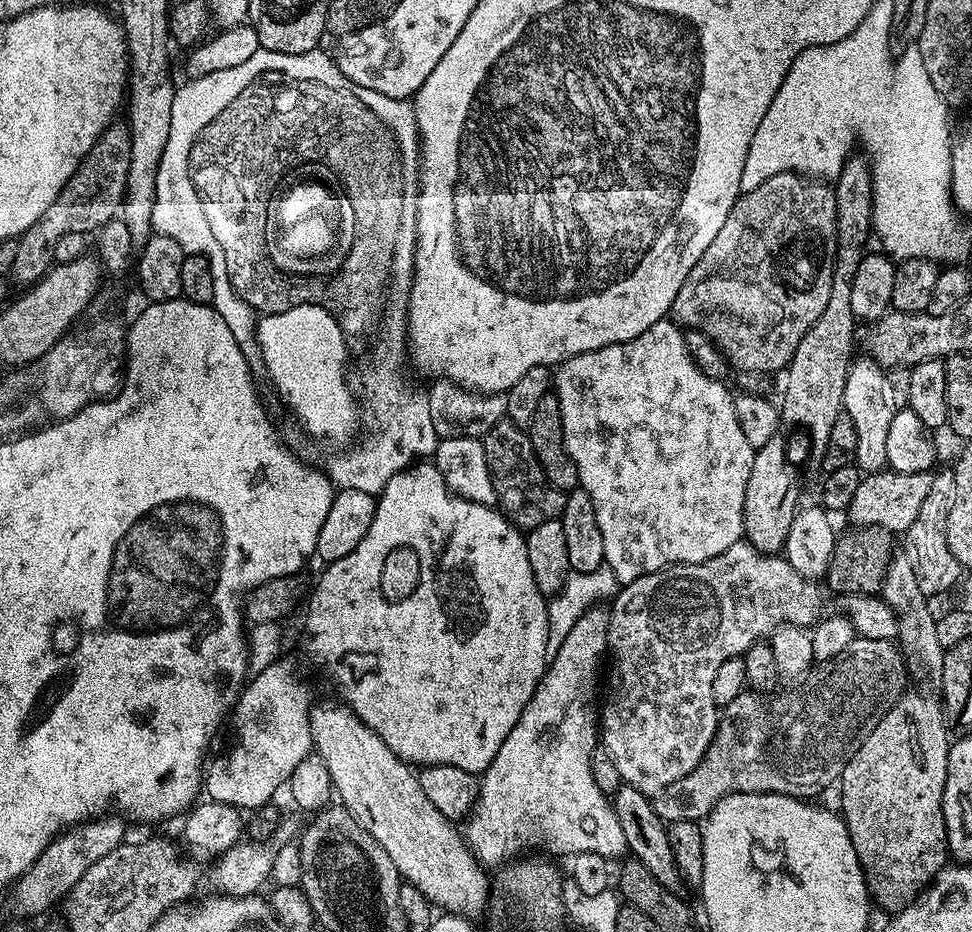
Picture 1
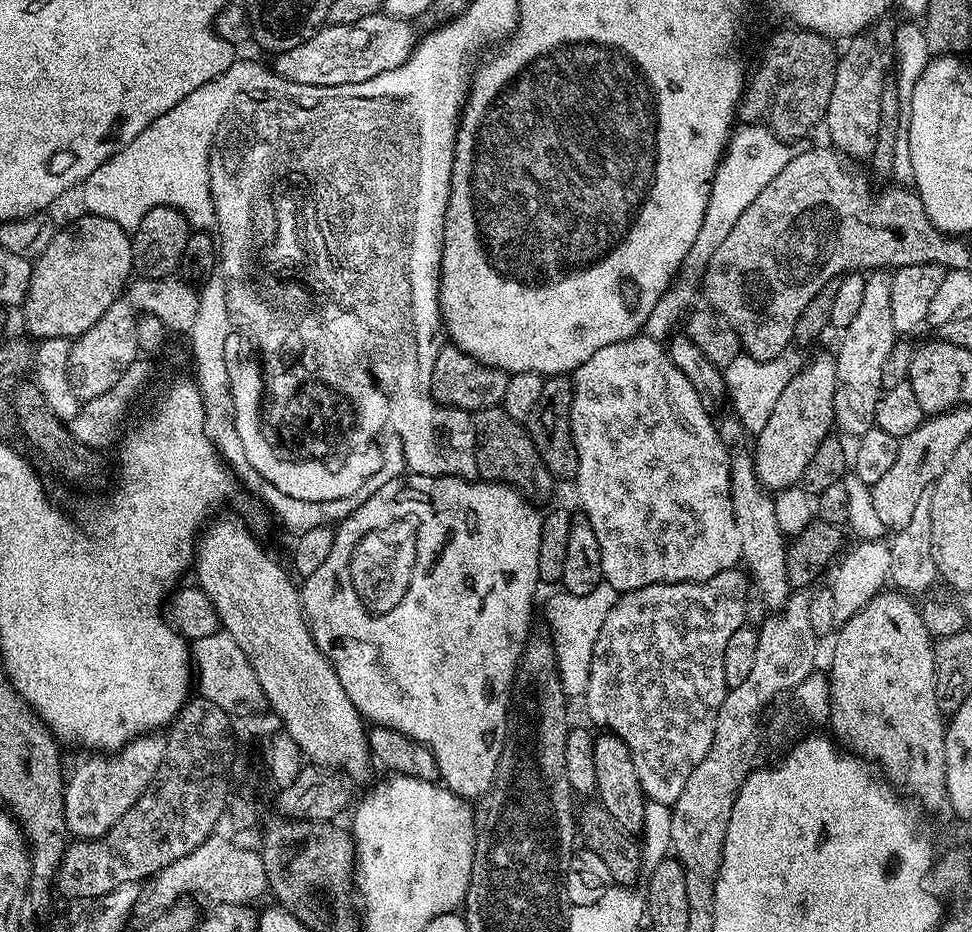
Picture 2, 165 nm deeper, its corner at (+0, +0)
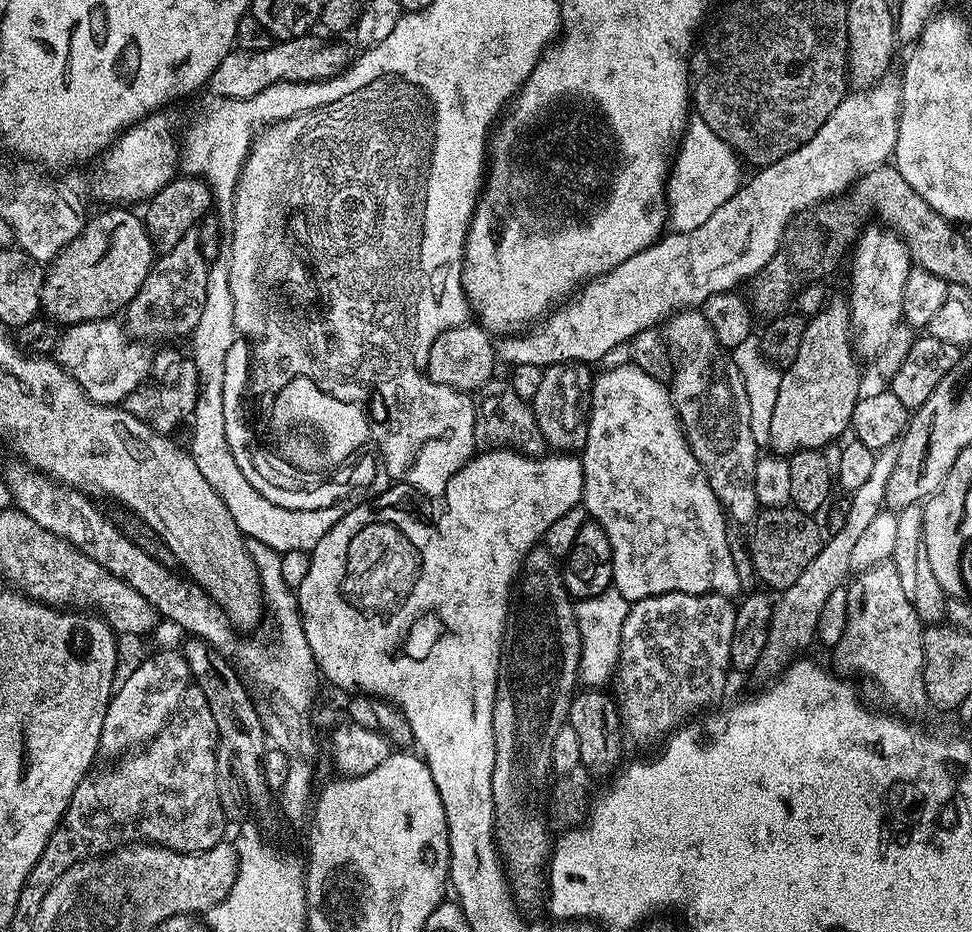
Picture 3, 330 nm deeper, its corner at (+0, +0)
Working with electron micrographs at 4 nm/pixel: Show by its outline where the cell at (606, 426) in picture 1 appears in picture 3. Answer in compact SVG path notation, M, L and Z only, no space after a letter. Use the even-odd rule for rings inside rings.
M632 362L618 366L610 371L601 371L592 382L592 413L588 416L588 437L582 453L584 466L584 499L582 506L589 517L606 530L606 538L610 538L612 547L612 583L615 591L621 592L630 602L650 598L658 594L681 592L682 594L698 594L735 597L740 592L738 574L734 570L734 558L730 558L730 542L726 542L726 526L729 521L721 508L718 498L708 481L708 475L700 468L690 450L684 431L680 428L680 417L672 405L672 393L658 382L659 379L650 373L644 373Z

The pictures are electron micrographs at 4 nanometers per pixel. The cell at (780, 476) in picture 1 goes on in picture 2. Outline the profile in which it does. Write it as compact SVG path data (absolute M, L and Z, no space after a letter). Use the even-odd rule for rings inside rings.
M835 355L816 356L808 365L801 367L786 382L786 390L778 397L778 403L766 426L755 433L756 452L754 463L756 477L769 493L775 494L783 488L799 485L806 466L814 457L819 444L830 436L834 428L834 390L836 389Z

